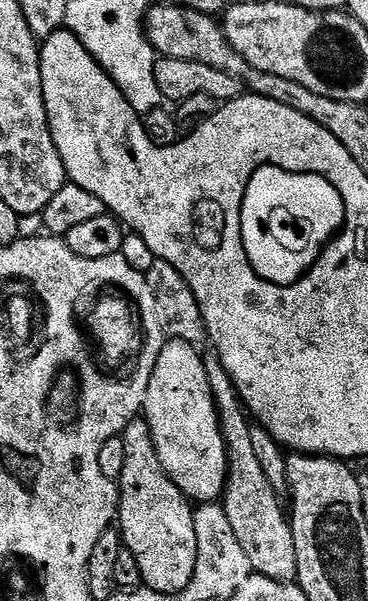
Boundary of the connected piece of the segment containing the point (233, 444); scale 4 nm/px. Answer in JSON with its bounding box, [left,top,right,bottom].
[203,352,298,582]

